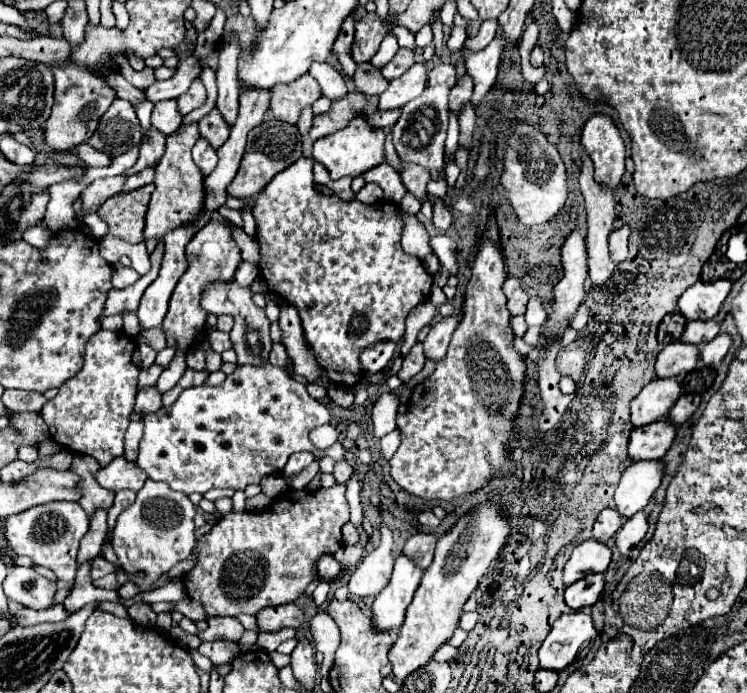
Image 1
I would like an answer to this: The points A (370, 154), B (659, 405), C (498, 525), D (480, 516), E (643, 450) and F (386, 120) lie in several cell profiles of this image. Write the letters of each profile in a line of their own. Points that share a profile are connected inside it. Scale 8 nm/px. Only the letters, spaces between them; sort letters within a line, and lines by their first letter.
A
B
C D
E
F

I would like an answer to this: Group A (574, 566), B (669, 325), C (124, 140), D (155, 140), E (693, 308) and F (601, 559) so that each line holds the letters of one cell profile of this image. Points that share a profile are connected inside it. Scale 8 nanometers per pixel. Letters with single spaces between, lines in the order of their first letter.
A F
B
C
D
E

